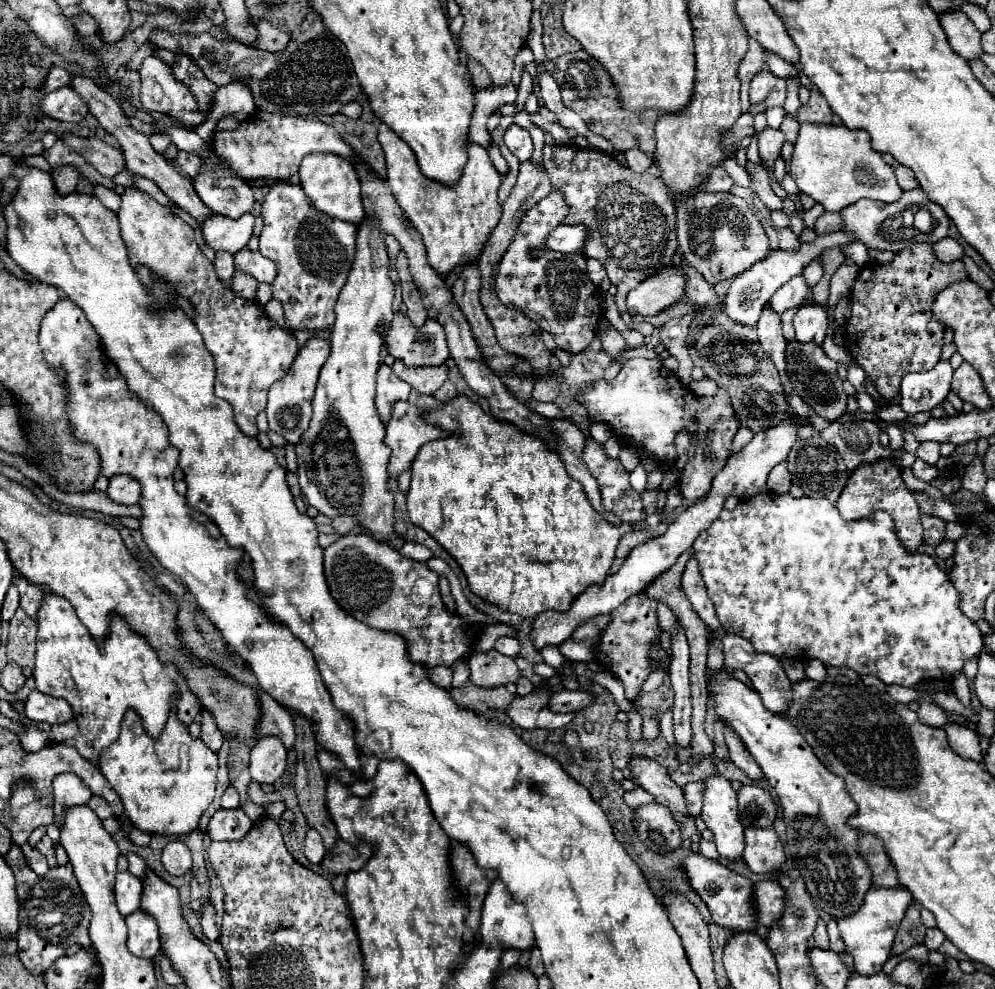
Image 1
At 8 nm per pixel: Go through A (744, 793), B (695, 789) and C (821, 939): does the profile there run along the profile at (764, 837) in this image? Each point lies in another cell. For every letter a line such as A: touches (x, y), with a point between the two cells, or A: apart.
A: touches (758, 827)
B: apart
C: apart

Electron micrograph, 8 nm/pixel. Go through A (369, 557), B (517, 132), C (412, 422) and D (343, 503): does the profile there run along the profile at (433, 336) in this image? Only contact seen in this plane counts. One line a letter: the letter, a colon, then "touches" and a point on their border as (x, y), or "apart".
A: apart
B: apart
C: apart
D: touches (390, 323)

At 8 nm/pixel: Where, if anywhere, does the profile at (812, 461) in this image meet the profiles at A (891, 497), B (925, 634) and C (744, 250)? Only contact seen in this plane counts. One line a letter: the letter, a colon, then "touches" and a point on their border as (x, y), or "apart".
A: touches (843, 487)
B: touches (820, 497)
C: apart

